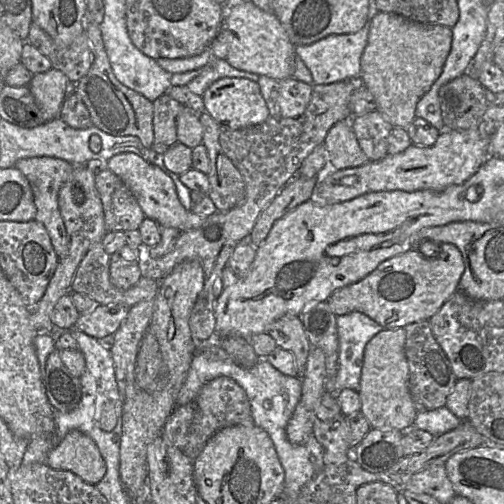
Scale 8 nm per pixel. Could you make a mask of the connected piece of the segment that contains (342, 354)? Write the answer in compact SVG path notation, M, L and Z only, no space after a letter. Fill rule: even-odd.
M359 311L338 315L336 323L339 355L334 393L344 388L358 390L365 346L384 327Z

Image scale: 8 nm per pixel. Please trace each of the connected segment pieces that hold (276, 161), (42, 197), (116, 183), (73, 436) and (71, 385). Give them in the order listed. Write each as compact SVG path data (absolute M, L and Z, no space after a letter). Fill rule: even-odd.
M350 79L325 85L312 85L310 101L303 114L299 117L274 118L269 116L260 124L235 130L220 126L219 144L222 152L231 160L244 179L244 200L228 211L217 210L207 216L200 227L180 232L172 248L159 258L149 257L144 249L139 262L141 277L151 278L157 281L160 281L181 262L188 260L197 260L200 262L204 273L203 287L197 296L189 317L189 327L195 341L207 340L215 334L215 301L222 290L222 270L227 265L227 261L235 246L250 235L261 211L275 198L280 190L298 174L303 160L314 148L324 143L330 128L339 121L350 120L350 97L359 87L364 87L361 79Z
M41 156L20 159L14 167L21 171L31 186L36 206L34 220L42 223L46 228L58 258L65 257L68 252L68 236L58 206L58 194L61 186L70 177L74 166L59 158Z
M105 169L95 174L95 186L103 205L105 231L137 230L145 215L124 182Z
M78 430L69 431L47 456L46 464L56 470L68 470L85 482L96 485L105 475L105 461L95 444Z
M55 347L45 362L43 385L49 403L54 411L69 412L75 409L82 396L80 377L73 375L60 358L60 351Z

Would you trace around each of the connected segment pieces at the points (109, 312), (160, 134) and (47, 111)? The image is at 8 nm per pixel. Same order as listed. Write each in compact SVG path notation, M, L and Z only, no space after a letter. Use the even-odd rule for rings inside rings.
M98 304L91 312L80 314L75 326L97 339L113 336L129 309L130 307L125 304Z
M167 93L162 94L153 102L153 144L151 149L164 154L177 142L176 118L185 107L172 99Z
M51 68L44 73L33 74L29 89L36 105L44 115L45 122L59 117L66 97L68 78L59 70Z

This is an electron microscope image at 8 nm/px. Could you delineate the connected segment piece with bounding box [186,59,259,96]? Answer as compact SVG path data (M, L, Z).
M212 59L201 67L201 73L191 80L186 87L190 92L202 96L213 82L223 77L247 78L257 82L259 75L238 70L229 65L225 59Z

